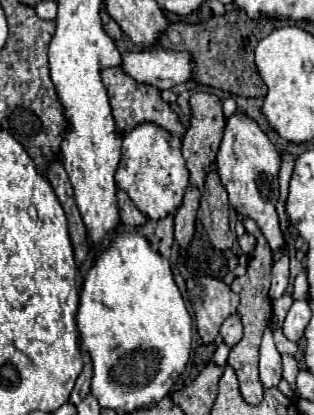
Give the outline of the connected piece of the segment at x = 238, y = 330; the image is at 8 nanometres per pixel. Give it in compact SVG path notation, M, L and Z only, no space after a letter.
M237 314L229 316L223 324L221 324L221 336L223 336L223 342L233 348L241 338L243 338L243 324L239 320Z

